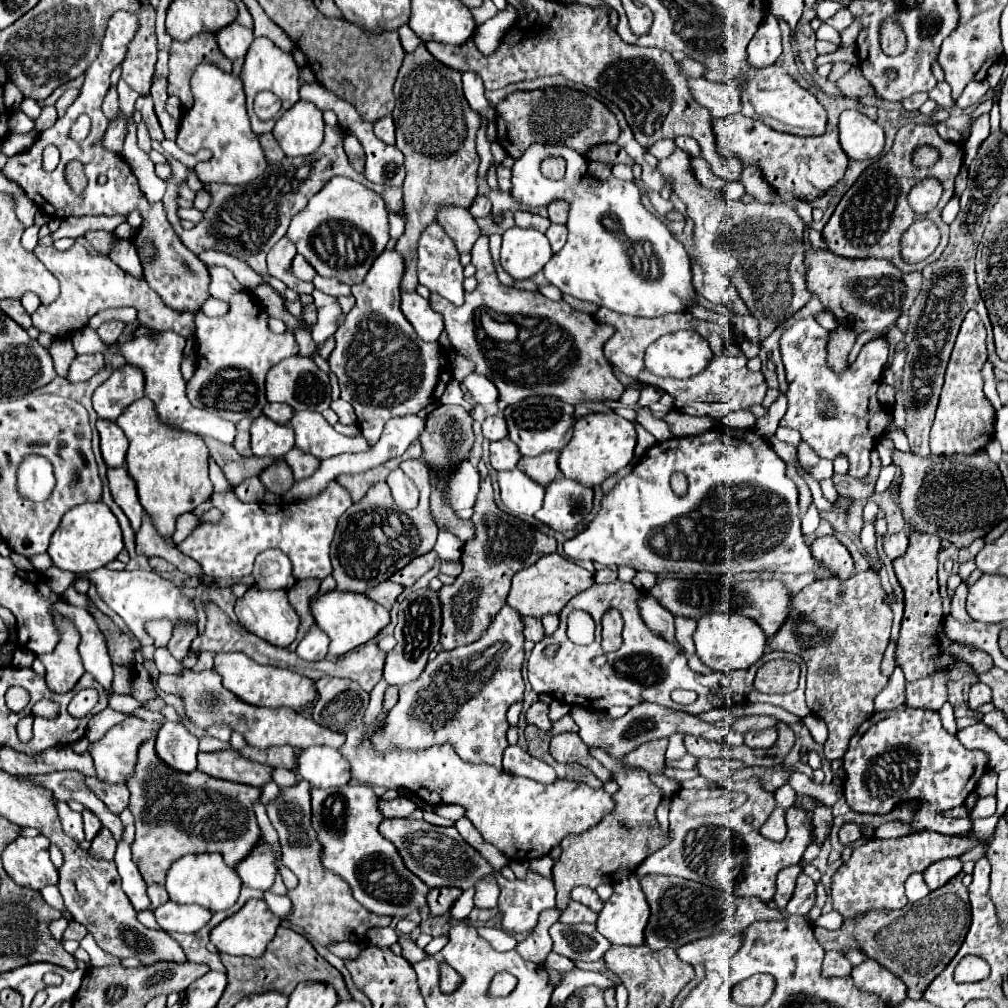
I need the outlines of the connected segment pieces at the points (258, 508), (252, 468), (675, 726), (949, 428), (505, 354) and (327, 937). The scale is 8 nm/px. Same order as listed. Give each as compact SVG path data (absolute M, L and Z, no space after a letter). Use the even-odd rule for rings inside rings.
M330 481L318 497L302 503L244 503L234 493L214 493L212 505L222 511L222 519L218 523L200 523L182 543L176 545L184 555L198 561L208 577L242 579L252 573L258 553L264 549L280 549L292 561L292 577L296 581L322 581L332 575L328 549L336 523L352 505L352 499L342 485Z
M204 439L212 459L220 465L220 469L224 471L226 479L232 485L240 485L242 481L250 479L250 477L258 477L262 473L262 469L270 467L276 459L270 457L242 457L238 455L238 451L232 445L224 445L216 439Z
M638 703L634 705L624 717L620 719L606 719L606 721L600 721L596 719L588 709L582 709L582 707L572 707L570 709L570 715L572 719L576 721L576 725L580 727L580 737L586 745L600 745L600 747L608 747L610 753L614 757L624 757L626 751L632 751L636 749L638 745L642 743L648 743L648 741L654 741L654 739L664 739L672 733L684 733L684 735L696 735L696 737L704 737L704 739L714 741L724 741L727 734L731 731L740 733L747 733L749 731L759 731L776 726L776 718L766 715L750 715L739 717L731 724L728 724L724 720L720 720L715 723L707 723L702 721L700 717L696 715L690 715L686 711L674 711L670 707L664 707L664 705L658 705L658 703Z
M972 309L966 313L962 321L960 333L956 337L956 345L946 369L946 379L944 379L936 419L930 431L932 455L954 455L954 453L974 455L974 453L986 451L994 435L996 411L990 399L982 391L980 367L984 361L986 361L986 329L980 321L980 315Z
M486 235L476 241L472 263L478 267L478 287L472 293L466 293L462 307L454 307L440 295L432 295L430 305L434 311L442 313L452 347L474 363L476 375L482 375L496 385L500 401L512 405L532 395L556 397L568 405L618 401L624 393L624 385L616 379L614 369L604 355L604 345L616 331L612 325L598 323L592 315L572 309L566 301L554 303L538 291L534 293L502 285L496 277ZM482 311L488 311L490 315L508 315L508 321L514 323L518 319L520 337L514 343L490 339L482 329ZM558 331L562 331L564 337Z
M300 781L296 787L282 789L280 797L268 807L268 817L282 843L282 865L286 865L298 877L298 887L288 891L294 905L290 915L294 930L308 931L322 945L330 941L362 943L370 927L384 927L390 923L390 917L376 917L374 913L366 911L352 897L350 887L338 879L338 875L320 867L320 847L310 823L310 783Z

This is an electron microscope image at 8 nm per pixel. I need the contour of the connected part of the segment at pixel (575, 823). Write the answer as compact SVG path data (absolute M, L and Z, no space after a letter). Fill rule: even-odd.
M386 711L378 717L378 723L372 729L366 729L364 725L360 725L360 727L356 727L354 733L346 735L346 743L340 747L340 751L342 751L344 759L350 763L352 779L366 781L366 785L372 785L372 787L374 785L380 785L380 787L386 787L386 789L400 789L402 787L402 789L412 791L416 797L420 797L422 801L426 801L430 805L438 805L438 803L462 805L466 809L466 817L474 823L474 827L480 831L480 835L488 843L498 847L512 861L538 859L542 855L548 855L548 851L552 847L556 847L566 835L582 833L588 827L598 825L616 807L614 797L610 793L606 793L604 789L592 789L584 783L566 781L566 779L558 779L558 783L544 785L544 783L538 783L534 779L526 779L526 777L510 775L506 771L498 771L490 765L472 765L472 763L458 759L454 749L446 747L446 745L430 747L430 749L424 749L424 751L378 753L370 747L370 735L374 733L376 727L382 725L384 717L386 717Z

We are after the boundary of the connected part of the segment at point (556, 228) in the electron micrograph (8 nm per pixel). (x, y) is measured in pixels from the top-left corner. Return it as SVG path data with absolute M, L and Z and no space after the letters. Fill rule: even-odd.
M550 225L550 229L546 231L546 237L550 239L550 245L552 245L552 251L560 251L564 245L566 245L566 239L568 239L568 229L564 225Z

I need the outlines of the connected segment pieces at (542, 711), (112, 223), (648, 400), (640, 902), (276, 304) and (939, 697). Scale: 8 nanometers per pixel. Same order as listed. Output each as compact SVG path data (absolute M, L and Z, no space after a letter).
M532 703L530 709L526 711L526 723L536 725L542 731L548 731L552 727L548 719L548 705L546 703Z
M84 216L62 219L60 227L52 233L52 239L58 240L64 237L78 238L86 235L88 231L114 231L120 223L124 223L126 217L109 216Z
M642 387L640 391L640 405L652 405L656 401L660 401L662 397L662 391L660 389L654 389L654 387Z
M630 875L614 885L612 897L598 913L596 929L612 945L642 945L648 915L650 909L638 877Z
M268 283L258 285L258 287L254 289L254 295L262 301L262 305L266 307L266 311L268 311L272 317L282 319L290 331L292 331L294 327L300 327L300 321L296 321L296 319L294 319L294 317L284 309L282 297L280 297L280 295L278 295L278 293L268 285Z
M934 671L928 677L906 683L906 705L908 707L936 707L936 711L948 699L948 673Z

